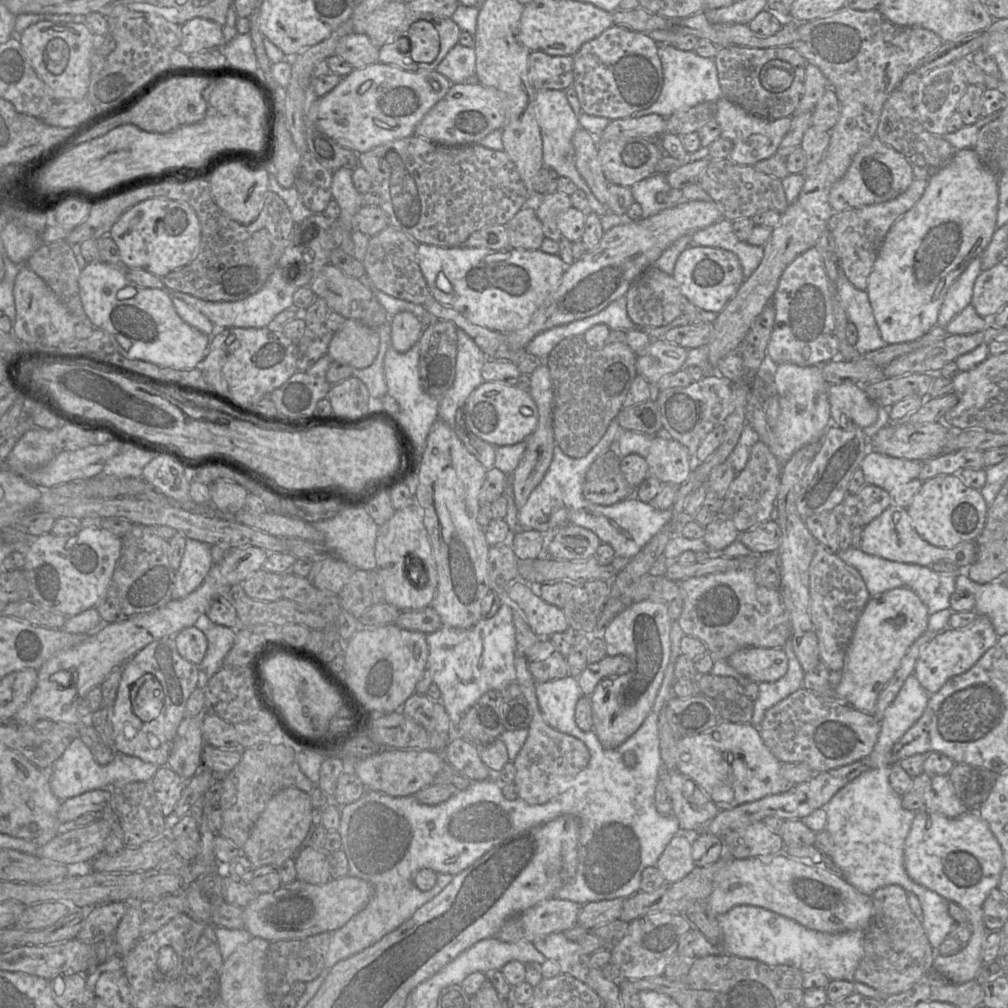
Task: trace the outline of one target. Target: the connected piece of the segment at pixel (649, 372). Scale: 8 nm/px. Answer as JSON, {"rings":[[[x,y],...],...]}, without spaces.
{"rings":[[[662,338],[652,340],[643,351],[636,353],[637,373],[656,386],[664,376],[683,369],[687,353],[688,349]]]}

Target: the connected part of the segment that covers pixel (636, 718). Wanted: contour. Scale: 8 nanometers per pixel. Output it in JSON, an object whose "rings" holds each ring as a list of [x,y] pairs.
{"rings":[[[643,600],[628,606],[600,633],[606,644],[606,654],[627,657],[630,663],[628,671],[602,680],[589,696],[592,704],[592,731],[604,748],[616,748],[625,742],[651,712],[670,661],[670,631],[673,622],[666,605]]]}

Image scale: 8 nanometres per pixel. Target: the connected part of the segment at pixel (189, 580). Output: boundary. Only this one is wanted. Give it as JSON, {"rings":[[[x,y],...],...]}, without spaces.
{"rings":[[[187,538],[184,554],[176,570],[172,599],[181,599],[197,589],[213,565],[211,546]]]}

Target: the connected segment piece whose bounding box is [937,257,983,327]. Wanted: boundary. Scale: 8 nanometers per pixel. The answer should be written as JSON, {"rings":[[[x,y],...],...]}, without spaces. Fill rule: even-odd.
{"rings":[[[980,257],[975,258],[948,289],[938,315],[937,325],[946,325],[964,308],[971,305],[976,278],[983,271]]]}

